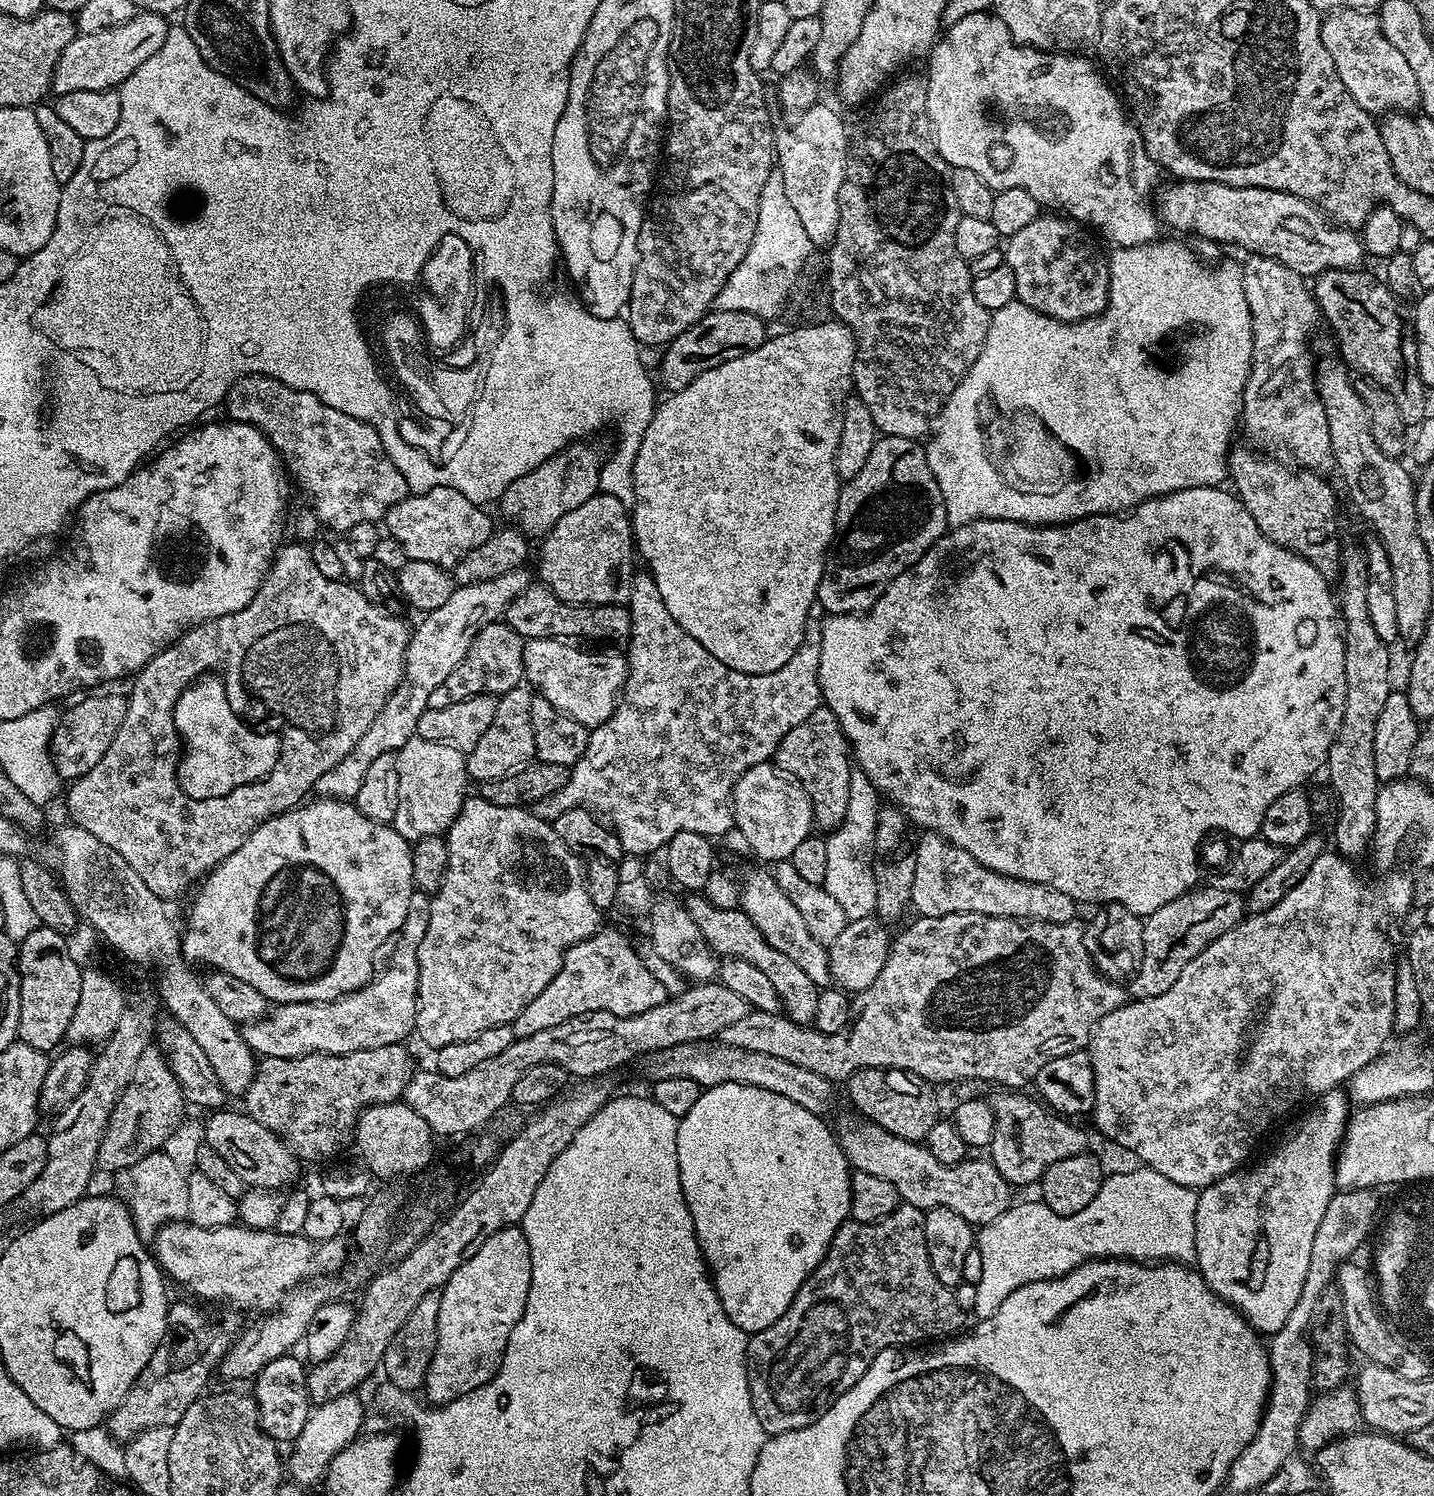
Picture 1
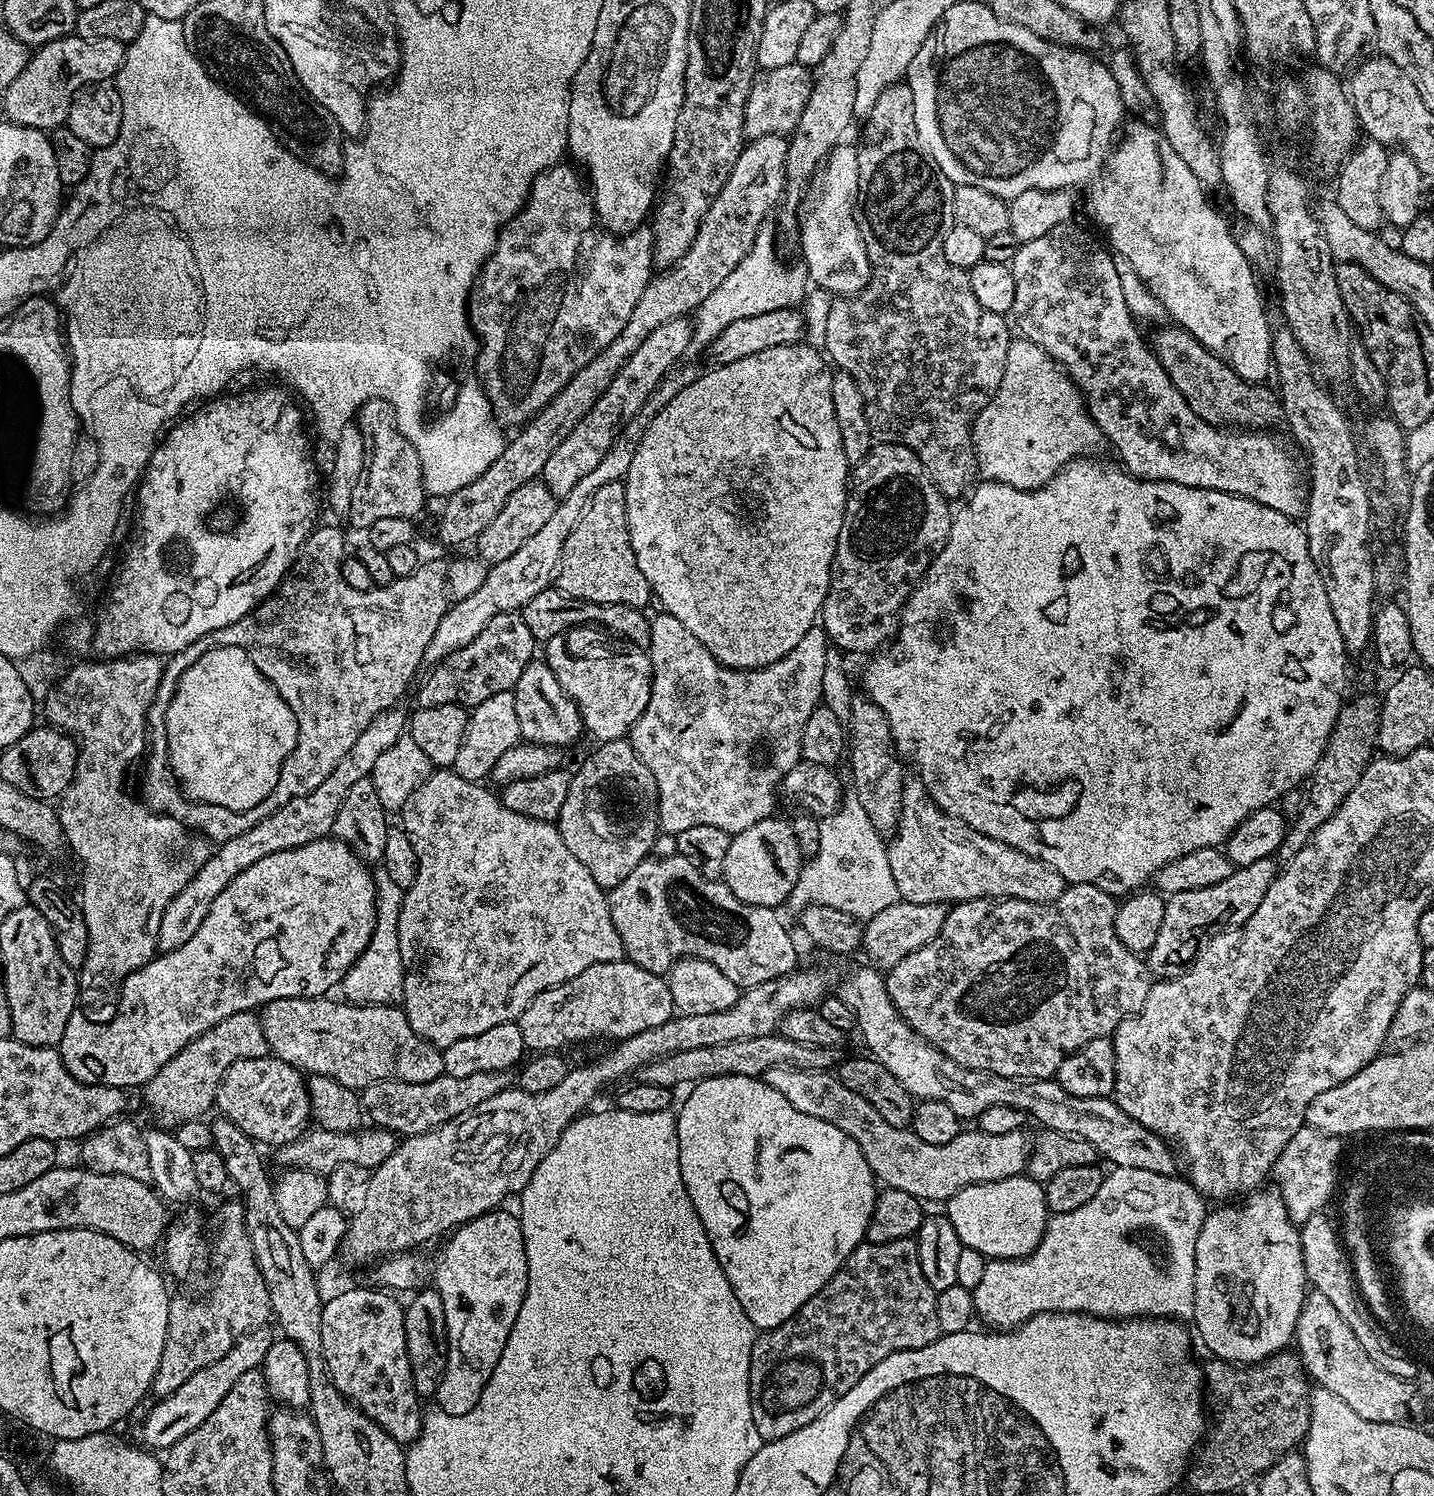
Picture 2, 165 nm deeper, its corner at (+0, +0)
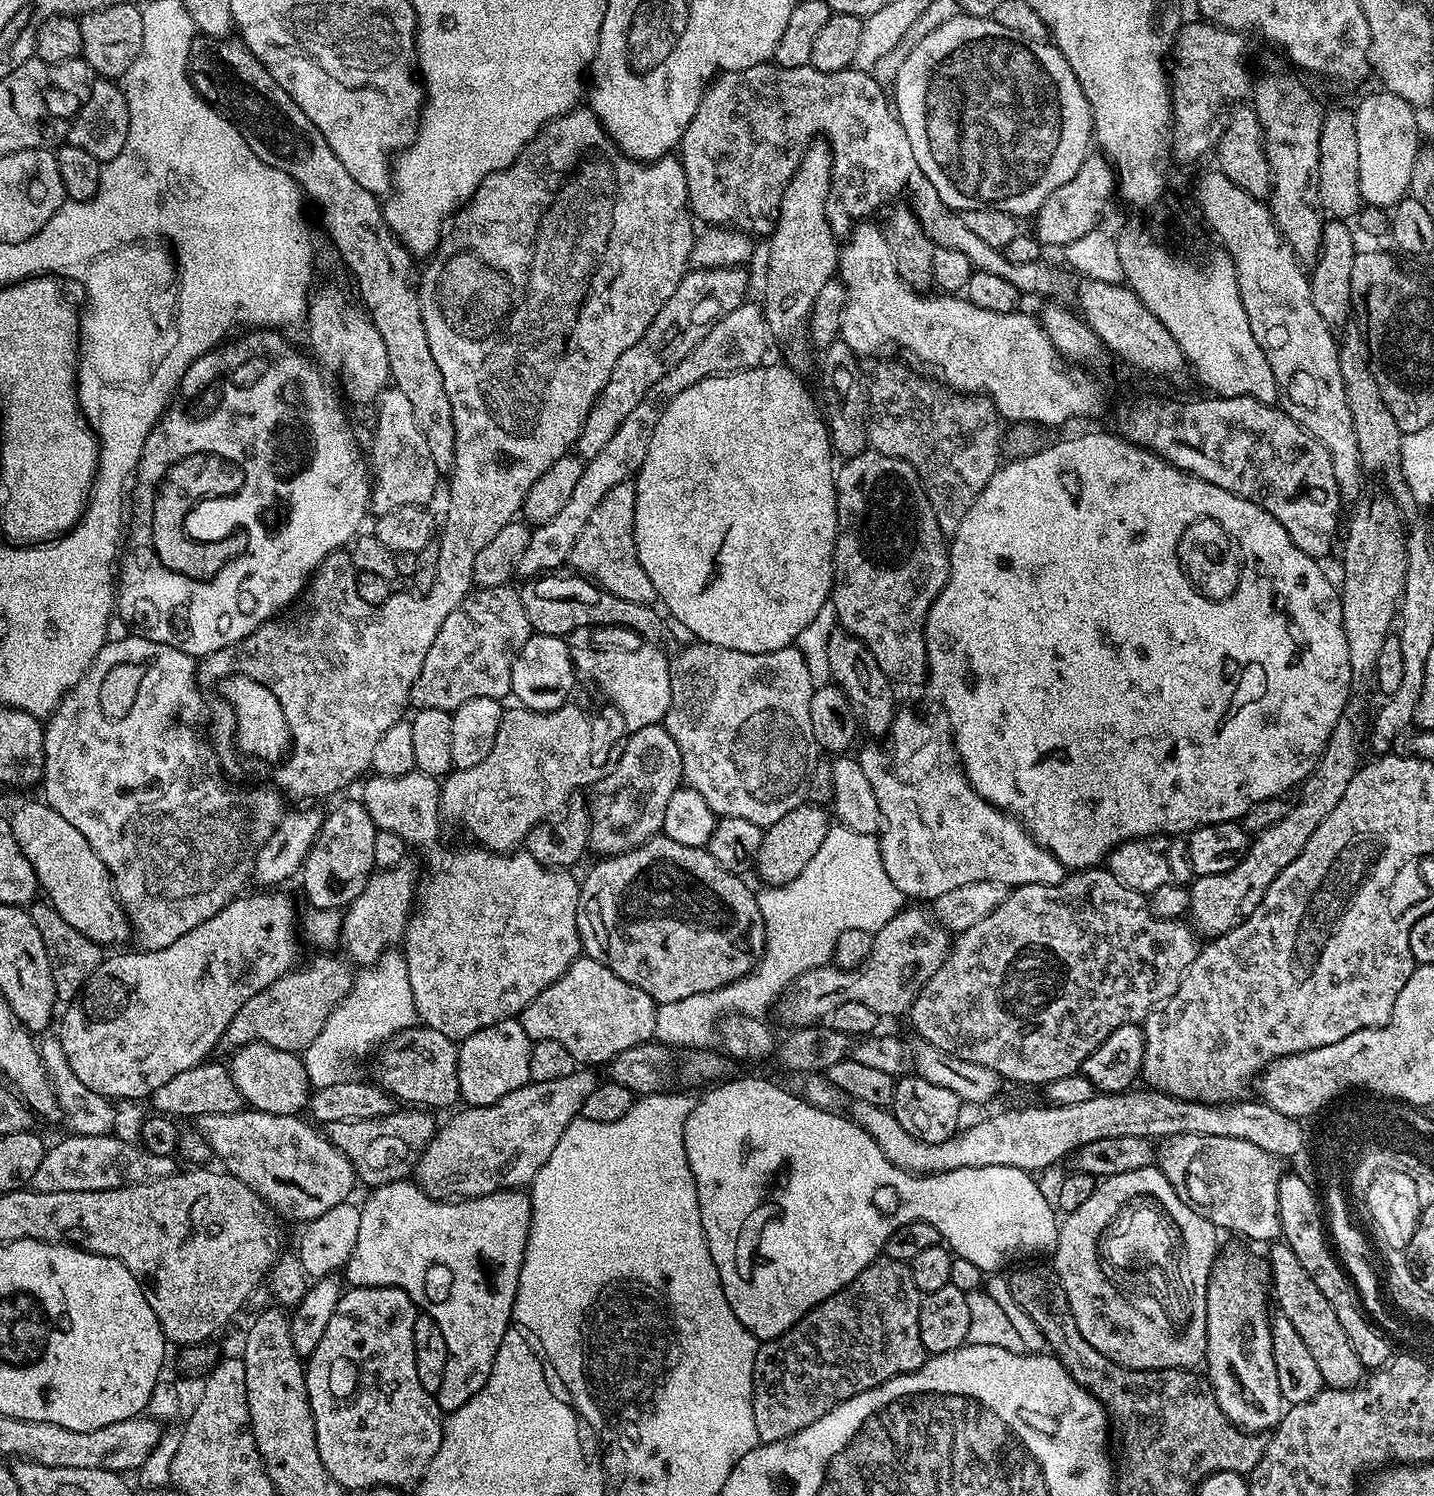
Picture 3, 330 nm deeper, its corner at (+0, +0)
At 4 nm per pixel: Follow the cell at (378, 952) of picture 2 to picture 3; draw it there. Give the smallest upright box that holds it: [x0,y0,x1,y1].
[302,951,417,1089]

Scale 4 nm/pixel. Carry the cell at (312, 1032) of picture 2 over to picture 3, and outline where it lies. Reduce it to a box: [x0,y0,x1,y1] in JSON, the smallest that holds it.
[375,1026,460,1110]

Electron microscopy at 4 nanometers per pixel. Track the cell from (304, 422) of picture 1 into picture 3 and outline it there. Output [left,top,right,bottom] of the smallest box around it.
[370,386,438,514]

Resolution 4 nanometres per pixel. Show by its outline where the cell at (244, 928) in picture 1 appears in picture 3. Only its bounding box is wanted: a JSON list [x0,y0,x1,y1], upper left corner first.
[58,890,300,1102]

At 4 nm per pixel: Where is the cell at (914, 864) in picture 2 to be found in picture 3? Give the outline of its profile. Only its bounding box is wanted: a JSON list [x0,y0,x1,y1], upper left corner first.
[858,710,1066,902]

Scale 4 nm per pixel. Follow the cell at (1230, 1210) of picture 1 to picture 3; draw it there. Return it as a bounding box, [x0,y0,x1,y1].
[1206,1248,1282,1434]

